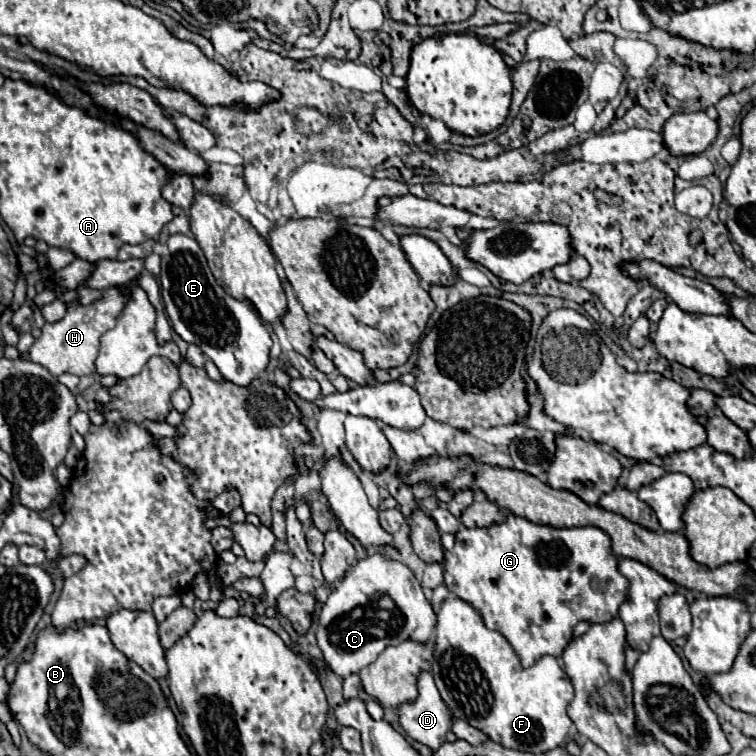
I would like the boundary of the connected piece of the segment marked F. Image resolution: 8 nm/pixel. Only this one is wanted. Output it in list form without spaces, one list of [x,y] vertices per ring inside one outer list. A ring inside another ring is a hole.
[[[446,598],[438,610],[434,662],[430,670],[438,692],[452,714],[482,730],[492,742],[498,742],[504,748],[532,754],[544,754],[544,750],[564,746],[572,728],[566,706],[574,696],[574,688],[566,672],[560,668],[558,660],[554,656],[544,656],[532,668],[522,668],[510,642],[498,630],[488,630],[478,612],[460,598]]]

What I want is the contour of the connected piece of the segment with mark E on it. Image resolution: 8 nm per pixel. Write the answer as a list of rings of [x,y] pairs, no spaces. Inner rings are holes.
[[[174,234],[168,238],[168,250],[170,250],[168,256],[162,258],[160,292],[162,292],[162,300],[164,300],[166,314],[168,314],[172,328],[188,344],[200,346],[204,350],[204,354],[218,366],[220,374],[228,382],[234,382],[238,386],[250,386],[254,380],[258,380],[262,376],[262,372],[266,372],[268,362],[270,362],[272,338],[270,338],[266,322],[260,318],[260,314],[256,314],[256,308],[252,306],[252,302],[240,302],[240,300],[232,298],[230,294],[226,294],[226,290],[212,276],[212,272],[206,264],[204,252],[194,238],[188,238],[184,234]]]

